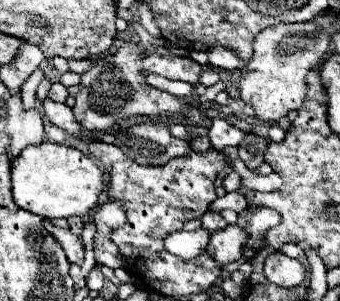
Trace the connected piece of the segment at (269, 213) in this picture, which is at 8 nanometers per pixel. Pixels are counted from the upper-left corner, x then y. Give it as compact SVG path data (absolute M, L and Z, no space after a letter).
M255 208L255 210L243 210L239 214L239 226L249 232L249 244L255 250L261 250L263 232L277 226L281 222L281 216L271 208Z

